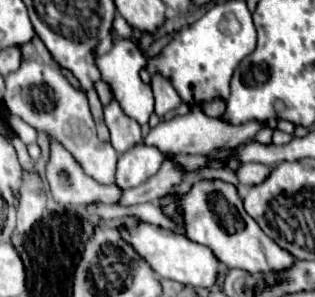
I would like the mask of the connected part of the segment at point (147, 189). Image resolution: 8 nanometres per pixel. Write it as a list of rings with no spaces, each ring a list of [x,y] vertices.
[[[166,155],[166,161],[162,163],[162,167],[156,173],[156,177],[152,177],[152,181],[146,181],[144,185],[140,185],[136,189],[122,191],[122,205],[156,201],[158,197],[166,195],[174,185],[186,181],[188,177],[190,179],[196,179],[198,177],[198,171],[186,171],[184,167],[180,167],[176,163],[176,159],[172,159],[170,155]]]

